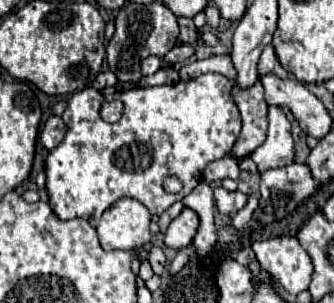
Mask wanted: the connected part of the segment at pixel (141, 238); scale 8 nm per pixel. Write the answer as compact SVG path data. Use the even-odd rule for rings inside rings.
M120 199L96 221L104 251L132 251L150 241L150 211L136 199Z

